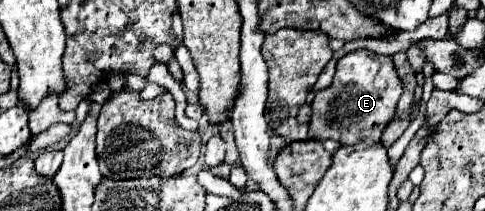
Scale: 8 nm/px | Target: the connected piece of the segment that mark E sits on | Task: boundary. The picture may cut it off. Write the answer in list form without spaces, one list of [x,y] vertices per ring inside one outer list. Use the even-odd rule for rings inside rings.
[[[367,49],[351,51],[337,61],[331,87],[319,91],[311,103],[313,115],[309,121],[309,137],[335,139],[341,145],[359,143],[363,139],[379,141],[383,129],[393,119],[401,93],[403,81],[389,55],[377,55]]]

